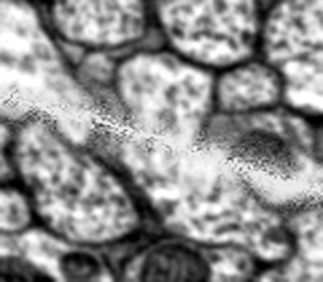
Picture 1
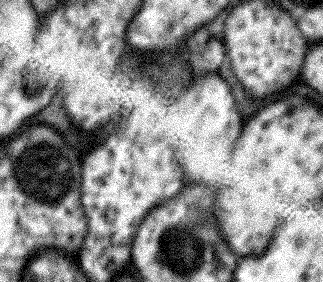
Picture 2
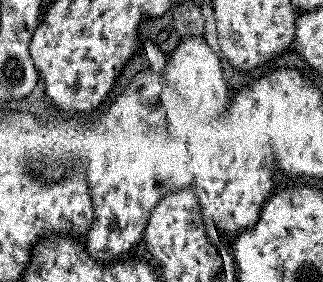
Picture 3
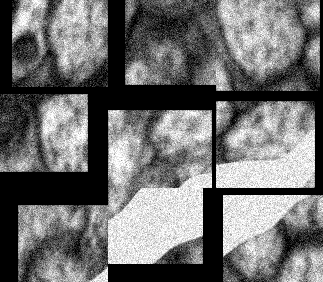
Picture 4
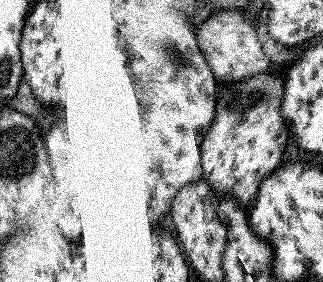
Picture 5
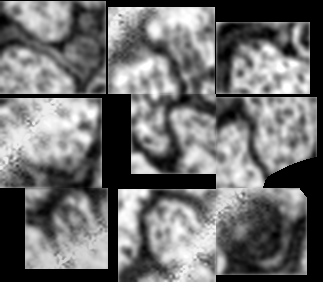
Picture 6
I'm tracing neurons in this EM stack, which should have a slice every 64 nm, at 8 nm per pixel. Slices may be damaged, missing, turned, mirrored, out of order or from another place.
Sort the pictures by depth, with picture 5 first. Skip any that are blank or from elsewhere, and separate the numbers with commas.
5, 3, 6, 4, 2, 1

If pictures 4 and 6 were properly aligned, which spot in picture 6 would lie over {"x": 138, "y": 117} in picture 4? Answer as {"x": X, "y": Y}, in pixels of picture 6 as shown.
{"x": 183, "y": 53}

